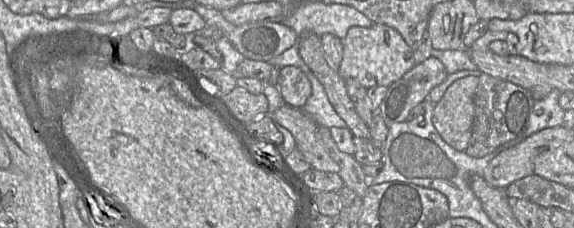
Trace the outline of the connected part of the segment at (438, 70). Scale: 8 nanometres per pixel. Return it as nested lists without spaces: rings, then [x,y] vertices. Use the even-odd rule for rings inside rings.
[[[430,56],[416,64],[392,83],[377,112],[387,127],[407,120],[410,111],[427,99],[429,92],[441,84],[448,73],[440,60]]]

